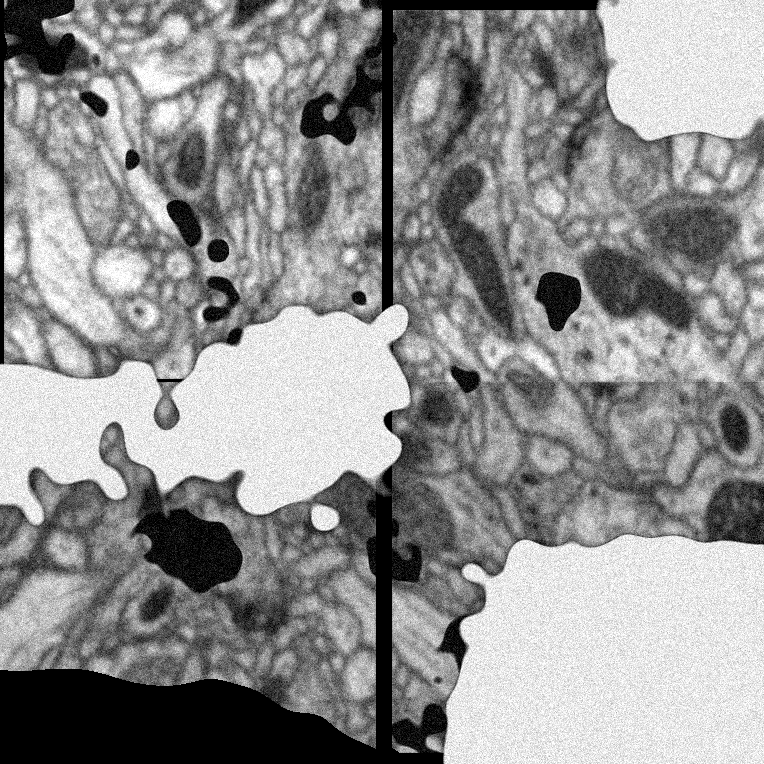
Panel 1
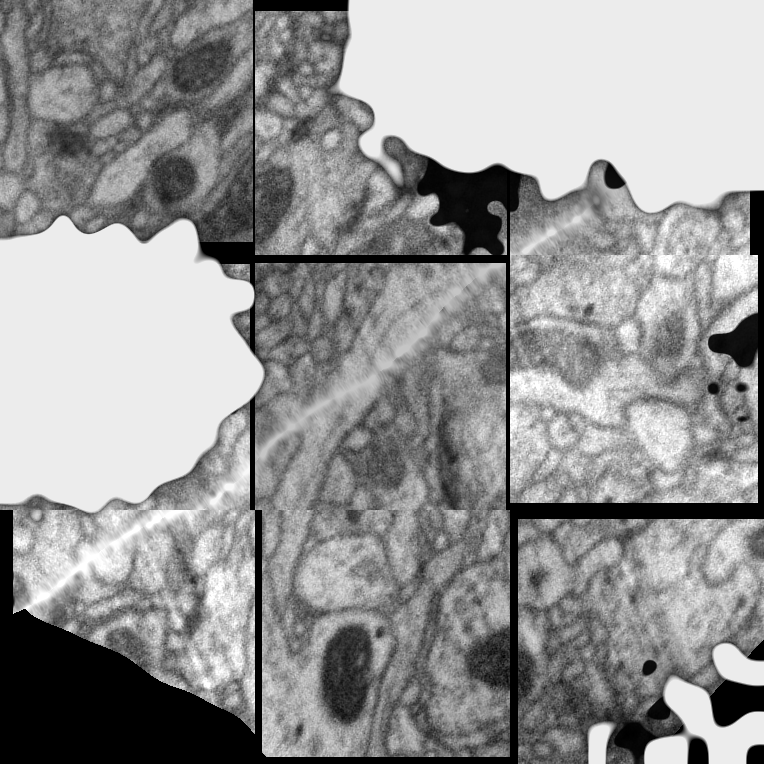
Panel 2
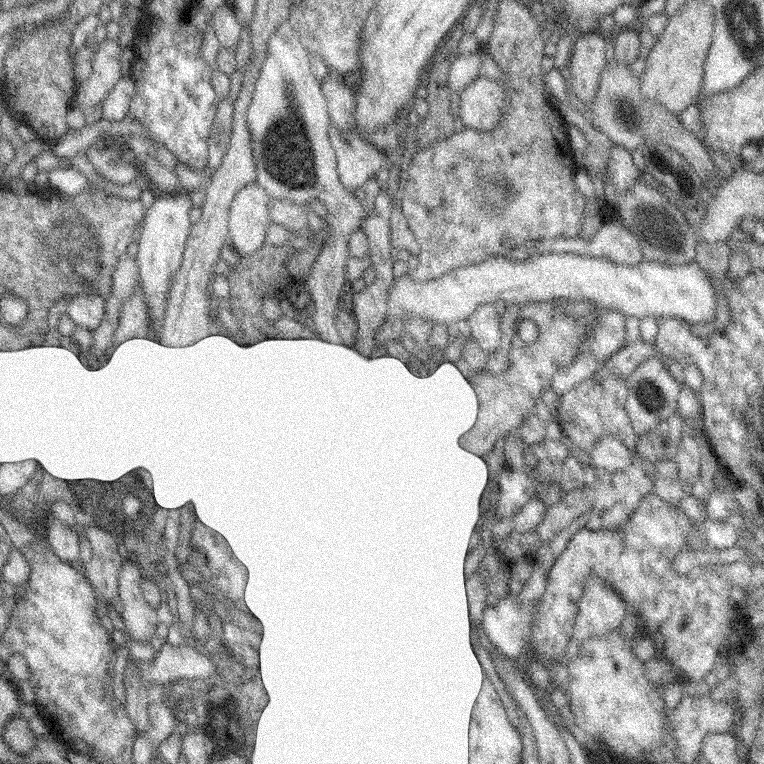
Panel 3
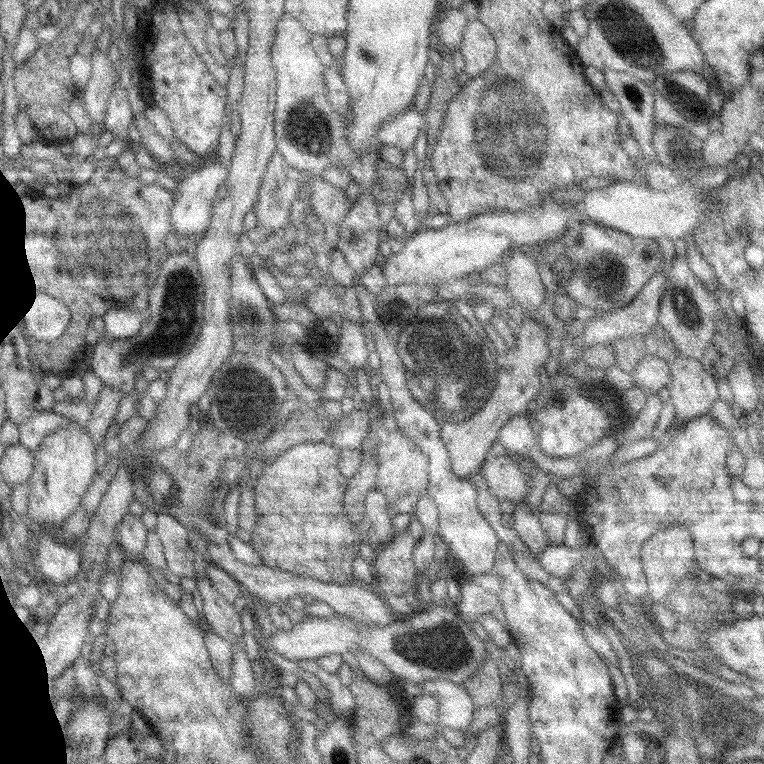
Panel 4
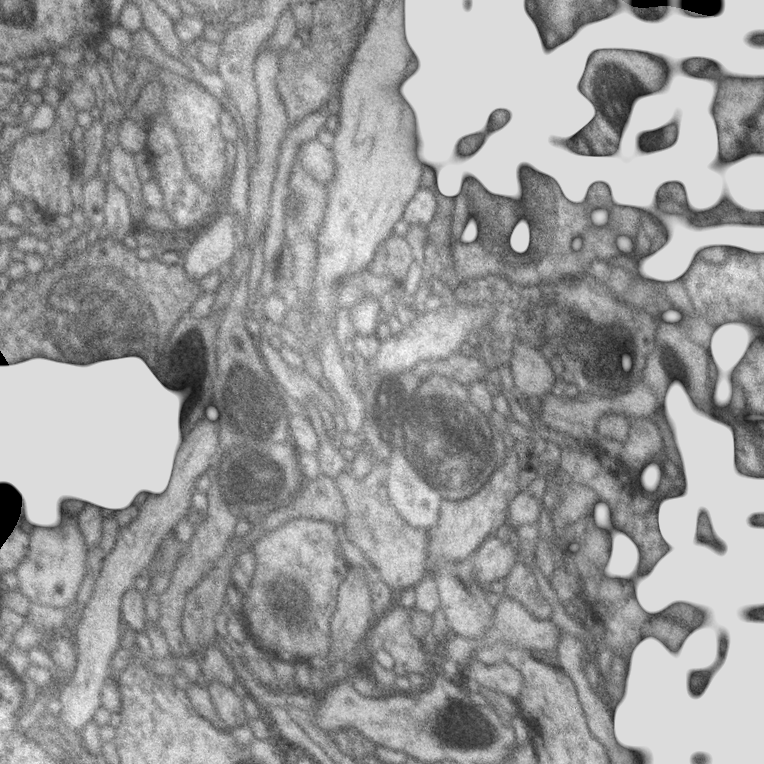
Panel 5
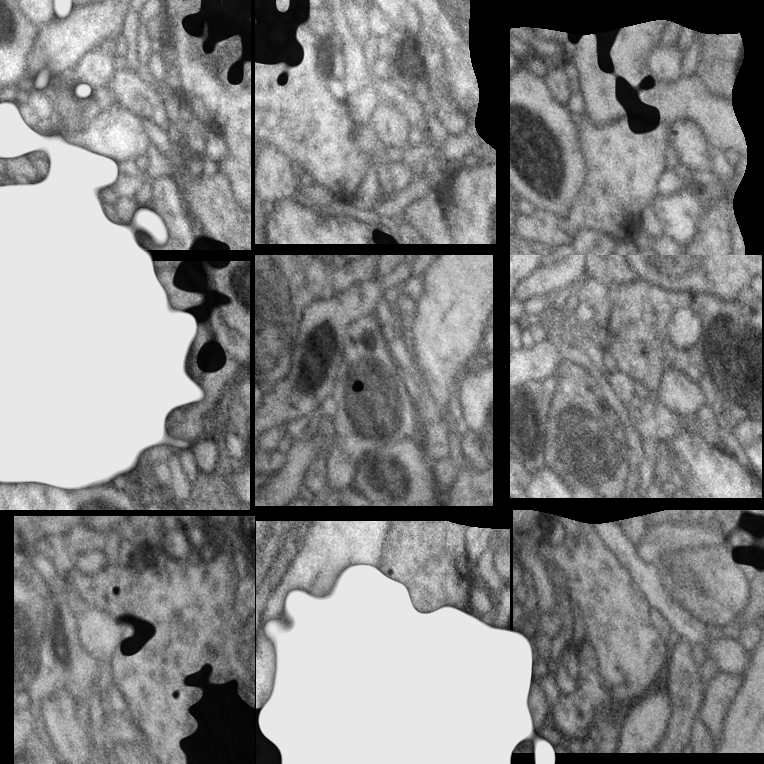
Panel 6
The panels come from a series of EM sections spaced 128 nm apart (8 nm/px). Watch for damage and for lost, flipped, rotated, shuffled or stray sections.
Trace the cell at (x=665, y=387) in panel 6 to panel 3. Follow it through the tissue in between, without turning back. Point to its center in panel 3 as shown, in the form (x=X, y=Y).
(x=485, y=330)

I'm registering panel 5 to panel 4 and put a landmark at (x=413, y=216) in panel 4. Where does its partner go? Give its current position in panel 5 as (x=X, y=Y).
(x=412, y=291)

